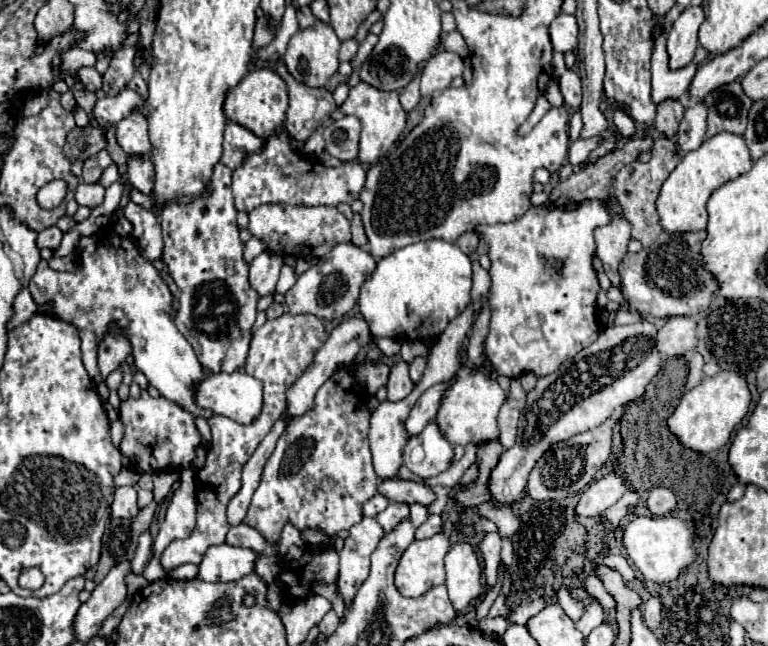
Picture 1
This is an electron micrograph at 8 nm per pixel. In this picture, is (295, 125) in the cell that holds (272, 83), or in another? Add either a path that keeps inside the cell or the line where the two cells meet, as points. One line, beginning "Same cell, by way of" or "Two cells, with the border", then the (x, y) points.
Two cells, with the border (271, 67), (272, 72), (278, 74), (288, 87), (289, 108), (282, 126)

